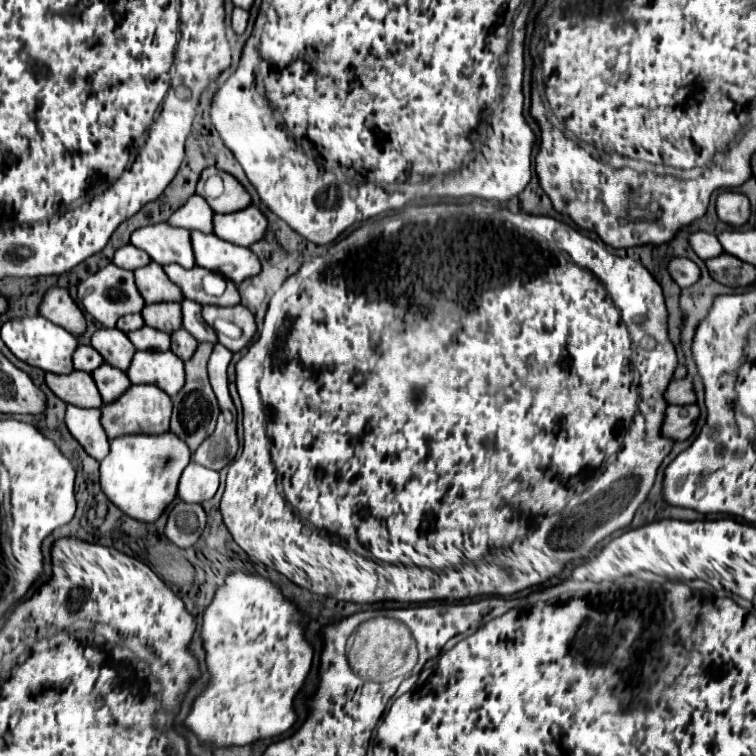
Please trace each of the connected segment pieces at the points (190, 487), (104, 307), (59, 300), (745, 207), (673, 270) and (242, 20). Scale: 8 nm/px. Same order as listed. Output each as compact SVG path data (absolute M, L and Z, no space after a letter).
M190 462L186 466L186 470L182 472L182 478L180 478L180 486L178 486L178 496L184 500L184 502L206 502L210 500L216 490L218 490L218 472L214 470L208 470L196 462Z
M108 264L106 268L98 270L90 278L86 278L78 286L78 300L86 308L88 314L92 314L102 326L114 328L116 320L126 314L136 314L144 308L144 298L140 296L136 284L134 284L134 274L130 270L118 268L116 264Z
M50 288L40 304L40 316L66 328L74 336L86 332L86 318L66 288Z
M724 192L716 200L716 210L720 220L732 226L744 226L750 218L750 202L744 194Z
M674 258L668 270L680 288L688 288L696 284L696 280L700 280L700 268L688 258Z
M234 8L234 14L232 14L232 28L236 34L244 34L246 26L248 26L248 18L250 14L242 8Z

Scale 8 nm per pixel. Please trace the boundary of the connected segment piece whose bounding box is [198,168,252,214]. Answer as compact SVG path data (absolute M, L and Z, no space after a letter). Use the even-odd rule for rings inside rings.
M206 168L206 170L204 170L204 172L202 172L202 180L200 180L200 184L198 184L198 194L202 194L202 196L204 196L204 198L206 198L206 202L208 202L208 204L210 204L210 208L212 208L212 210L214 210L214 212L216 212L216 214L230 214L230 212L238 212L238 210L242 210L242 208L246 208L246 206L250 206L250 202L252 202L252 198L250 198L250 194L248 194L248 192L246 192L246 188L244 188L244 186L242 186L242 184L240 184L240 182L238 182L238 180L236 180L236 178L234 178L234 176L232 176L232 174L228 174L228 172L224 172L224 170L218 170L218 168ZM212 174L218 174L218 176L220 176L220 178L222 178L222 180L224 180L224 192L222 192L222 196L218 196L218 198L208 198L208 196L204 196L204 190L202 190L202 186L204 186L204 180L206 180L206 178L208 178L208 176L212 176Z

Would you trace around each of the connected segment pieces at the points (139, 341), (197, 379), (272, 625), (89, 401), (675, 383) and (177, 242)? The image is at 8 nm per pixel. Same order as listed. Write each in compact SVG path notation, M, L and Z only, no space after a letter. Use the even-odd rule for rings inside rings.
M144 326L140 330L130 332L128 338L136 346L136 350L146 350L146 352L166 352L166 350L170 350L170 336L166 332L154 330L150 326Z
M198 344L198 350L186 362L186 384L176 394L176 398L172 398L174 412L172 412L172 426L170 426L170 430L188 444L190 452L194 452L216 428L218 402L216 402L216 396L214 396L214 392L210 388L208 374L206 374L206 364L208 364L208 356L210 354L212 354L212 344Z
M234 572L226 578L226 584L218 588L212 604L204 610L202 640L206 648L206 664L210 672L208 688L196 698L186 726L206 744L246 746L260 738L280 736L296 722L292 710L294 696L304 686L304 680L312 666L312 646L304 640L306 618L298 608L286 600L280 590L260 574Z
M74 370L66 376L46 374L46 384L66 404L76 404L80 408L100 408L102 404L96 382L86 372Z
M686 376L682 380L672 380L668 390L666 390L666 400L670 404L692 404L692 402L696 402L692 378Z
M168 222L138 228L132 234L132 244L148 252L148 256L160 266L166 264L180 264L184 268L196 266L190 232L184 228L170 226Z

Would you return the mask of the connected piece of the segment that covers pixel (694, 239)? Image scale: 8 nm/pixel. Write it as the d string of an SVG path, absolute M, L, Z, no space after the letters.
M694 232L690 236L690 244L694 248L694 252L702 258L702 260L710 260L716 258L724 252L722 244L718 242L718 238L714 234L706 234L706 232Z

